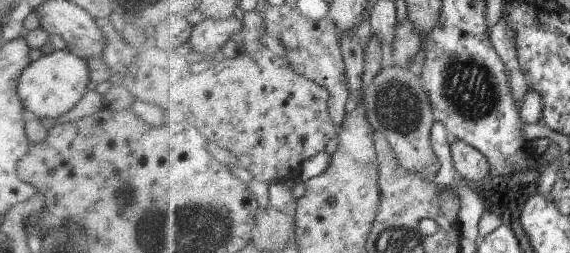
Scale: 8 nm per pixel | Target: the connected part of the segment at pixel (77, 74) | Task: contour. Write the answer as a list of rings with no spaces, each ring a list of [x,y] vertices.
[[[55,50],[31,62],[18,81],[17,97],[21,105],[37,115],[42,121],[57,119],[75,107],[87,93],[89,67],[86,60],[70,53],[69,50]]]

